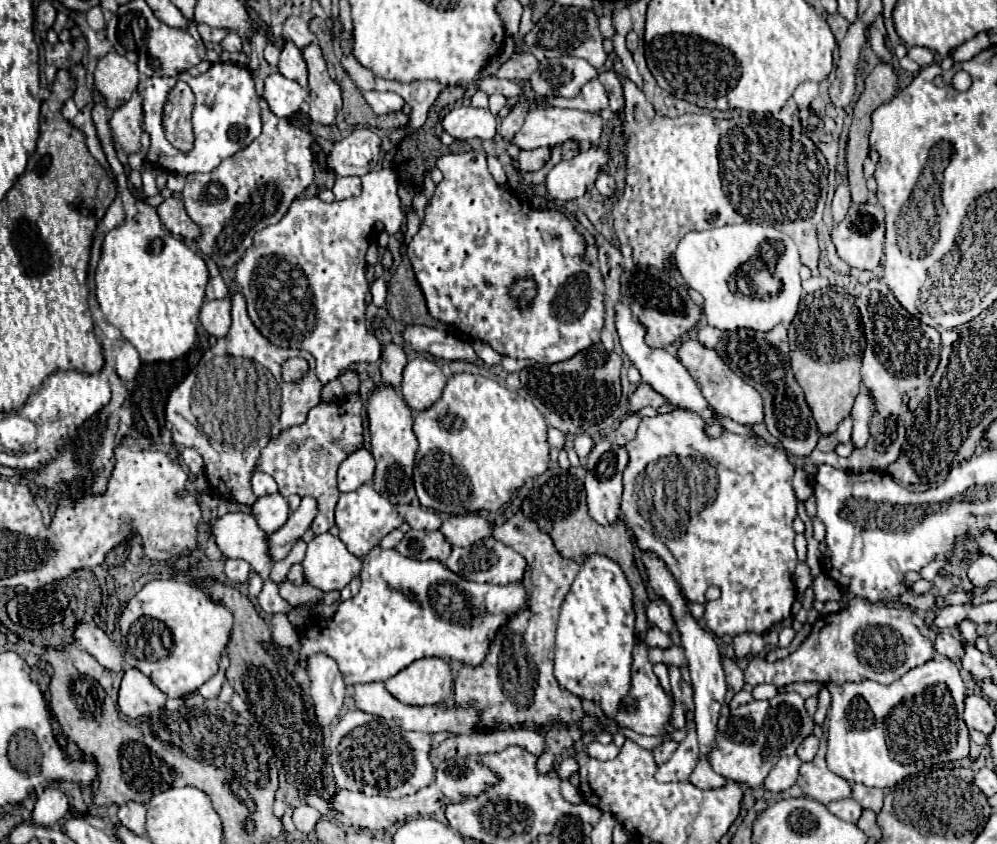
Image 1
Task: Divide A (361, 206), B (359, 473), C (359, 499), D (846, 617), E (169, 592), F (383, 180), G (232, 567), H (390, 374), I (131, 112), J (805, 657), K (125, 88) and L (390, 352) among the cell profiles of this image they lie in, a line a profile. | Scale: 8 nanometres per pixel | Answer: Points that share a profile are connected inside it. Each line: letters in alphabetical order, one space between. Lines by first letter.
A F
B
C
D J
E
G
H L
I
K

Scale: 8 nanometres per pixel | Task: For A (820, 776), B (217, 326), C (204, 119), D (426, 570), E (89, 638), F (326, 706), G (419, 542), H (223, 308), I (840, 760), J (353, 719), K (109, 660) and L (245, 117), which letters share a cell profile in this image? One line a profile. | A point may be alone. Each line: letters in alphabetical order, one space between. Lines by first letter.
A
B H
C L
D
E K
F
G
I
J

